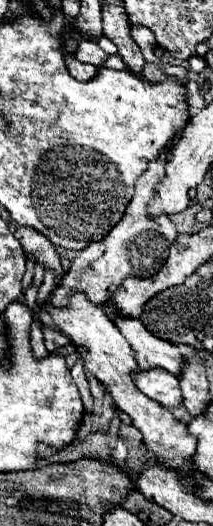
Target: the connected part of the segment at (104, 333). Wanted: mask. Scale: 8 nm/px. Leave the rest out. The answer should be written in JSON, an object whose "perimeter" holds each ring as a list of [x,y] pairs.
{"perimeter":[[[75,292],[75,296],[71,296],[69,306],[55,308],[47,298],[43,308],[51,314],[55,326],[63,334],[67,334],[79,350],[85,350],[85,354],[81,354],[85,368],[107,388],[107,392],[113,396],[115,406],[131,416],[133,424],[143,432],[147,448],[169,468],[175,468],[181,474],[191,474],[195,468],[187,464],[187,456],[191,456],[191,452],[195,450],[195,438],[187,432],[187,426],[183,422],[177,422],[163,406],[151,402],[145,394],[137,390],[131,380],[131,372],[137,370],[131,346],[121,336],[119,328],[111,320],[107,320],[101,306],[93,304],[85,292]]]}

